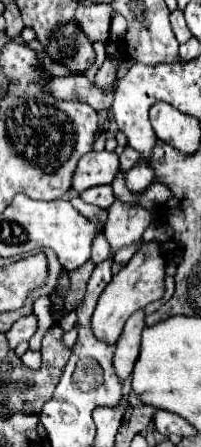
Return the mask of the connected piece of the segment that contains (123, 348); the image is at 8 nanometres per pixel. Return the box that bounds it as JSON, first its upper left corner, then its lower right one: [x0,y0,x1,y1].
[114,311,146,383]

